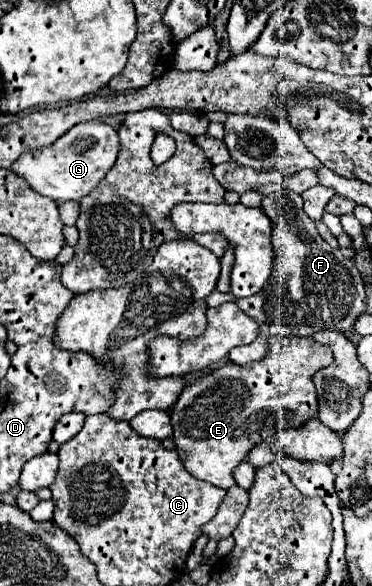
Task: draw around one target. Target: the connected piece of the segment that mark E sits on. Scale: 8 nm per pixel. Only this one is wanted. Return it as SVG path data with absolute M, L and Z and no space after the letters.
M271 336L269 348L263 360L249 362L249 364L235 364L227 362L221 368L211 370L209 374L193 380L181 392L177 404L171 410L171 424L173 424L173 440L177 444L177 454L183 466L199 480L211 482L219 488L229 490L235 486L233 468L253 450L253 446L261 444L263 440L271 438L279 430L303 426L317 416L315 404L315 386L313 374L321 368L327 368L333 362L333 354L327 346L315 342L313 338L299 338L299 336Z

